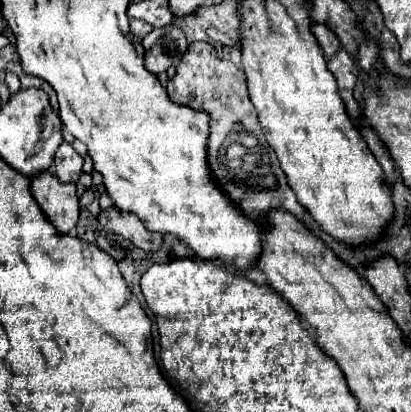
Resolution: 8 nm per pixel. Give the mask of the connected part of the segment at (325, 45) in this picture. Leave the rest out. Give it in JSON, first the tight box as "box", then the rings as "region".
{"box":[312,23,340,59],"region":[[[312,23],[312,33],[314,33],[318,45],[322,47],[326,59],[328,59],[328,55],[334,55],[340,49],[340,41],[336,39],[336,35],[330,31],[328,25],[324,25],[324,23]]]}

